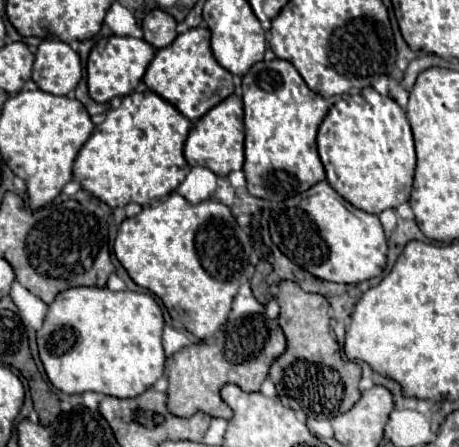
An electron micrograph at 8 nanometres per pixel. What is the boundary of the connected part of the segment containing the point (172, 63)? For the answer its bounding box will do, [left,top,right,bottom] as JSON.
[144,27,234,123]

